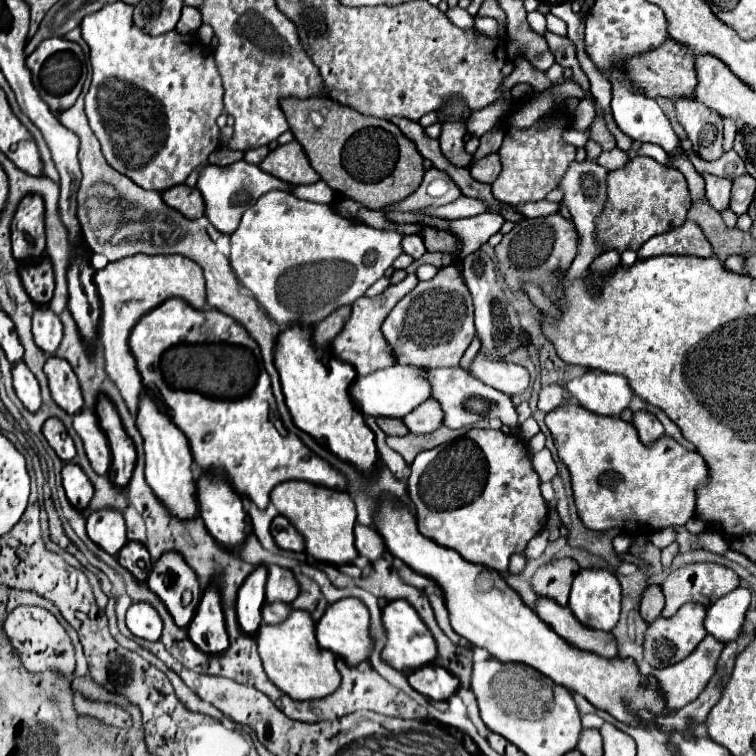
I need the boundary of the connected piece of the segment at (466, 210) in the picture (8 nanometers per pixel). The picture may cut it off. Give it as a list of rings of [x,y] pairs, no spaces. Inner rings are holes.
[[[460,196],[456,202],[440,206],[440,208],[428,208],[424,210],[424,214],[430,216],[438,216],[438,218],[448,218],[448,220],[456,220],[456,218],[468,218],[468,216],[476,216],[486,212],[486,204],[482,200],[476,198],[468,198],[468,196]]]

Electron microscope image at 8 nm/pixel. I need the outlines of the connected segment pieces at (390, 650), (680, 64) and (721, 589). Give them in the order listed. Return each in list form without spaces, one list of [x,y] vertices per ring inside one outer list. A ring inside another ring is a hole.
[[[392,600],[382,608],[382,626],[386,632],[382,660],[388,666],[392,666],[400,672],[412,672],[420,666],[430,664],[436,658],[438,650],[436,650],[436,642],[434,642],[432,634],[428,632],[428,628],[420,620],[420,616],[416,616],[416,610],[406,600]]]
[[[668,38],[654,52],[632,58],[628,62],[628,78],[636,86],[640,86],[648,98],[658,98],[658,96],[664,96],[670,100],[696,98],[694,88],[696,88],[698,80],[696,80],[696,68],[694,68],[694,52],[688,46],[678,44],[672,38]]]
[[[686,564],[682,568],[676,568],[662,582],[662,592],[666,596],[666,606],[662,610],[662,616],[672,618],[678,612],[678,608],[684,606],[686,602],[696,602],[708,608],[720,596],[726,596],[728,592],[738,588],[738,582],[740,582],[738,576],[730,568],[718,566],[718,564]]]

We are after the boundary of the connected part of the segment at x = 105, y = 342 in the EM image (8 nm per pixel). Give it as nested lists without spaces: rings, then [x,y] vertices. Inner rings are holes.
[[[136,254],[110,262],[106,268],[98,270],[94,276],[98,296],[102,302],[102,324],[100,324],[100,342],[104,346],[104,370],[108,378],[116,384],[120,396],[124,398],[132,416],[138,412],[138,402],[142,394],[140,374],[136,372],[136,360],[128,352],[128,336],[132,326],[152,308],[162,304],[172,296],[184,298],[192,308],[202,310],[206,304],[204,276],[202,268],[186,256],[146,256]]]

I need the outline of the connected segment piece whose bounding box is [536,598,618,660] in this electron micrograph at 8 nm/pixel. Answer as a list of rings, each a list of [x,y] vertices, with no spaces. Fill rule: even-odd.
[[[538,598],[536,612],[558,636],[562,636],[574,648],[594,652],[610,660],[618,656],[616,638],[610,632],[596,632],[596,630],[582,626],[580,622],[576,622],[570,608],[562,608],[548,598]]]

